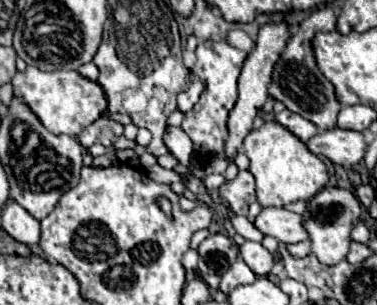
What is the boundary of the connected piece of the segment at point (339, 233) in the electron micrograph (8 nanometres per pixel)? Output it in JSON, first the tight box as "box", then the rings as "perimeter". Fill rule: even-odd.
{"box":[303,188,361,266],"perimeter":[[[325,188],[317,196],[313,196],[313,200],[307,202],[307,210],[303,214],[305,228],[313,242],[311,252],[323,266],[335,266],[341,260],[345,260],[351,242],[349,232],[359,222],[359,214],[361,214],[361,202],[357,200],[357,196],[353,196],[353,192],[343,188]]]}

